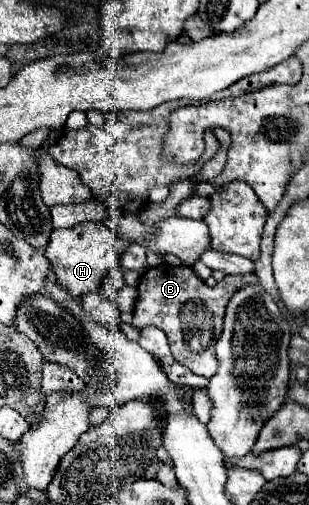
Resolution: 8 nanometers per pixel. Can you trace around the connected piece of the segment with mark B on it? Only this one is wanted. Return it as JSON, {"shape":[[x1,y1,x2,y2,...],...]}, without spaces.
{"shape":[[159,264,155,268,149,268,145,276,137,282,137,302,133,306,133,320,131,326,137,330,143,330,145,326,157,326,159,330,165,330,169,338,169,348,173,358,189,368,191,372,211,378,217,372,217,358,213,354,213,346,217,344,217,338,221,336,223,316,229,300,233,298,235,290,241,290,249,284,257,284,255,274,243,274,243,276,225,276,217,286,209,288,193,268,189,266,171,266,171,264]]}

